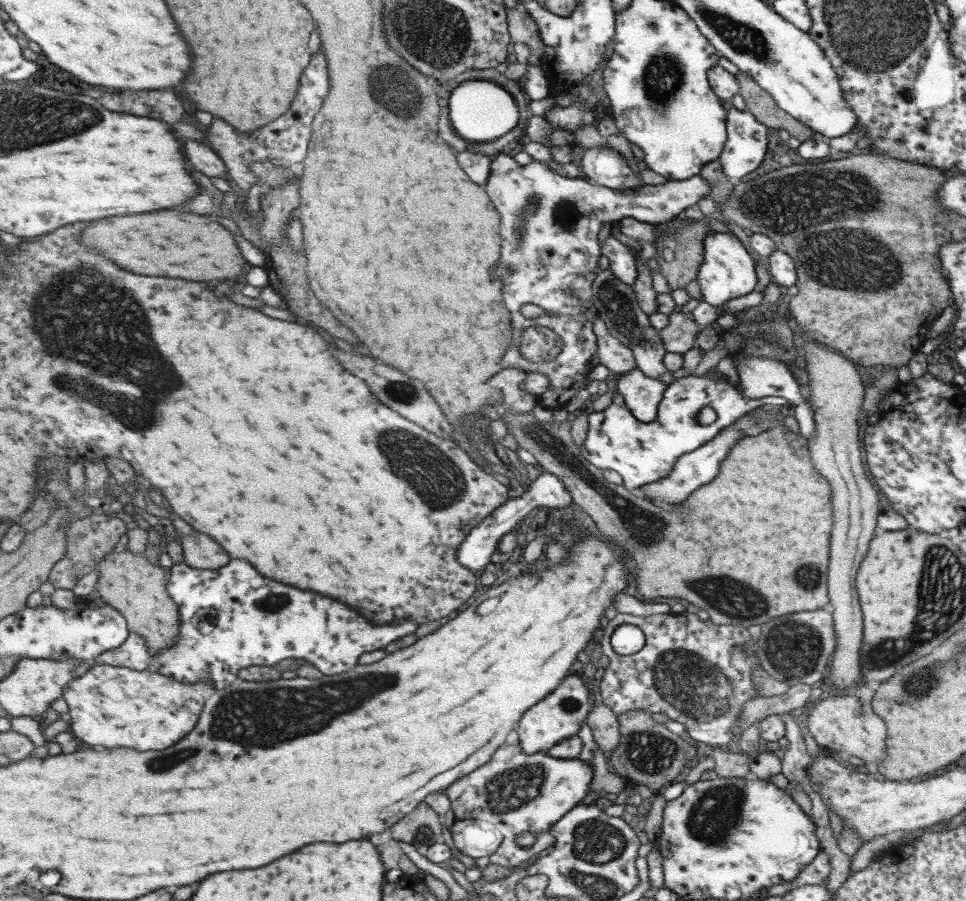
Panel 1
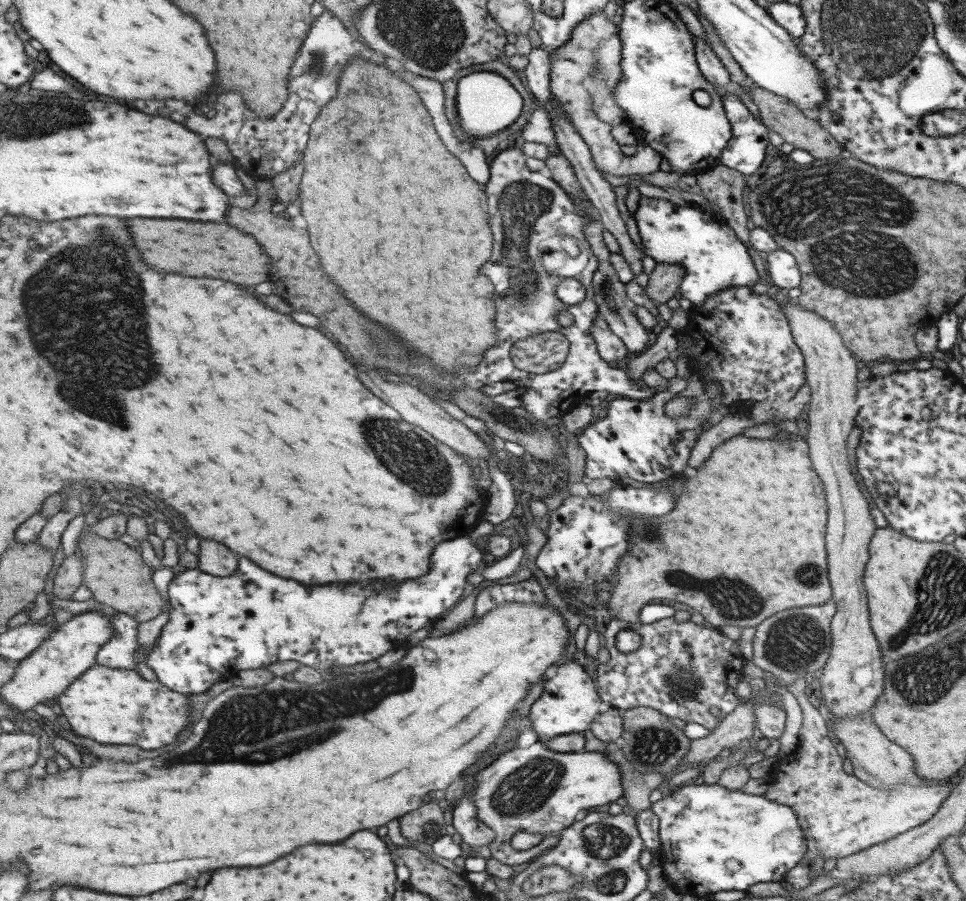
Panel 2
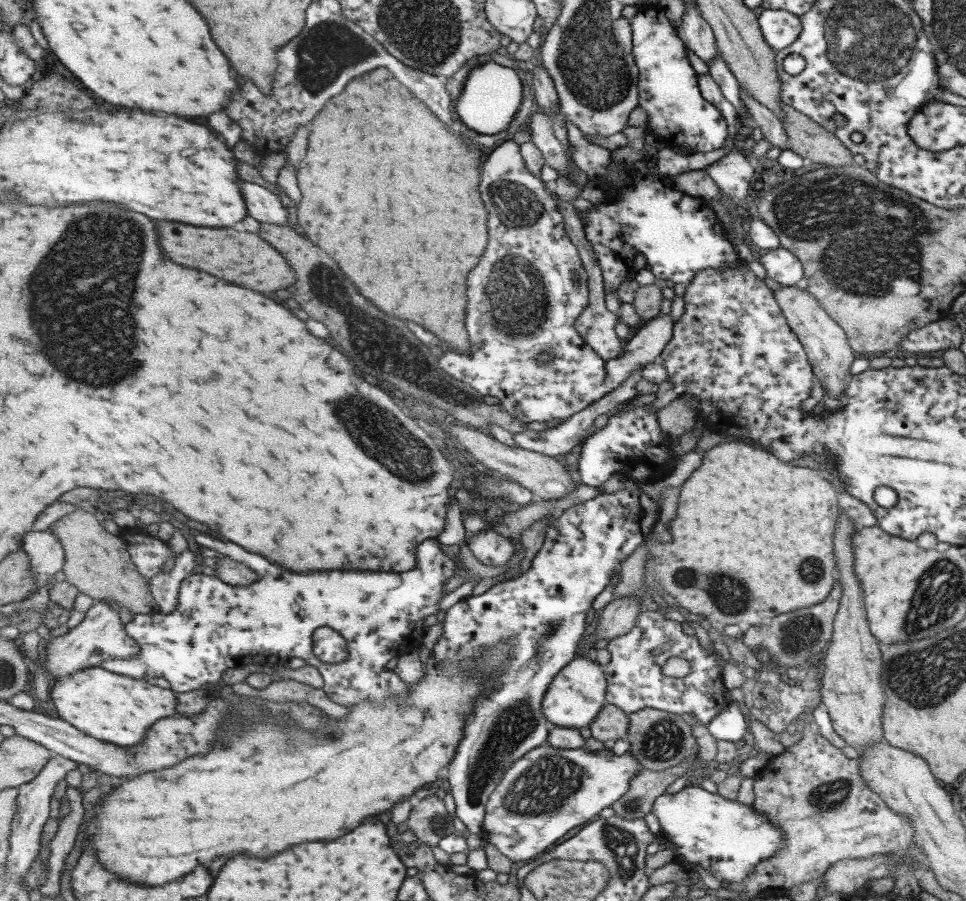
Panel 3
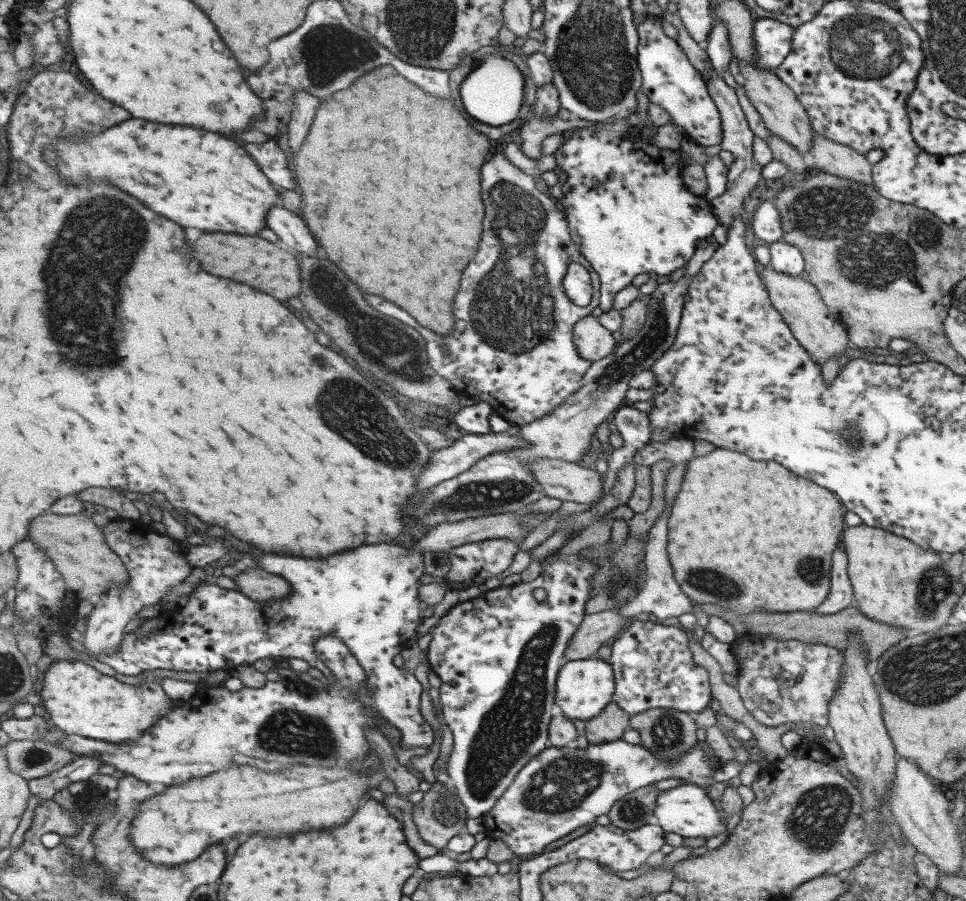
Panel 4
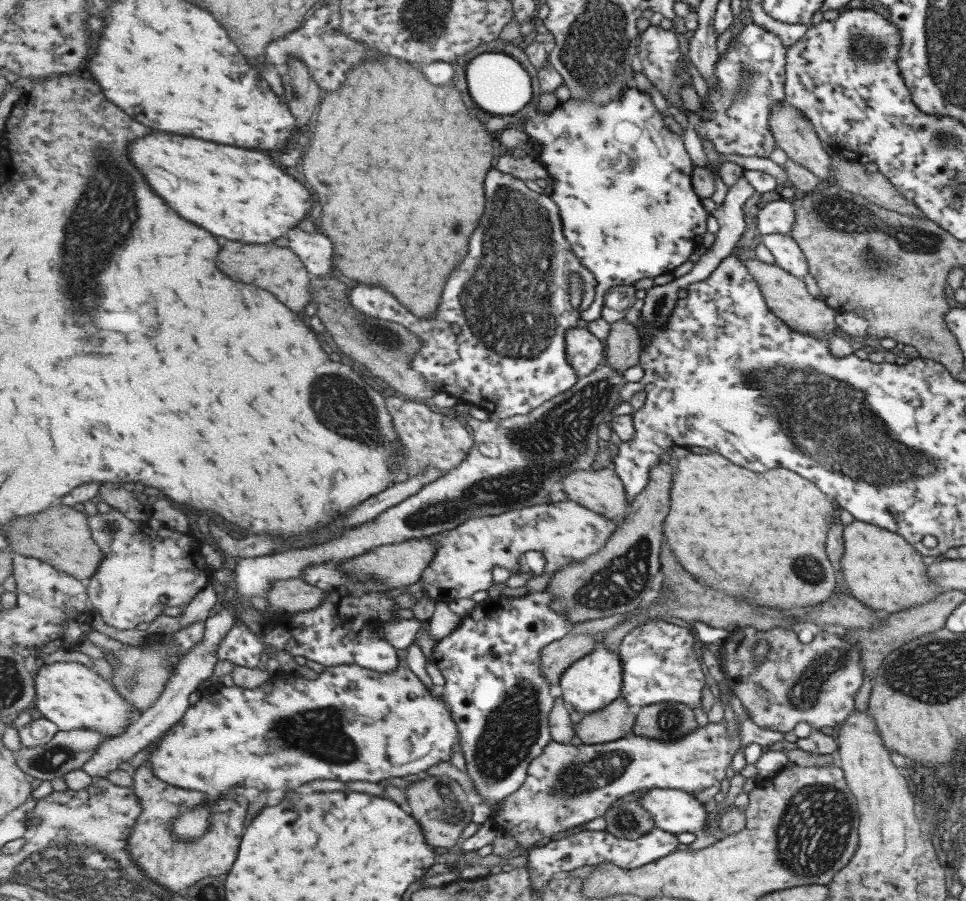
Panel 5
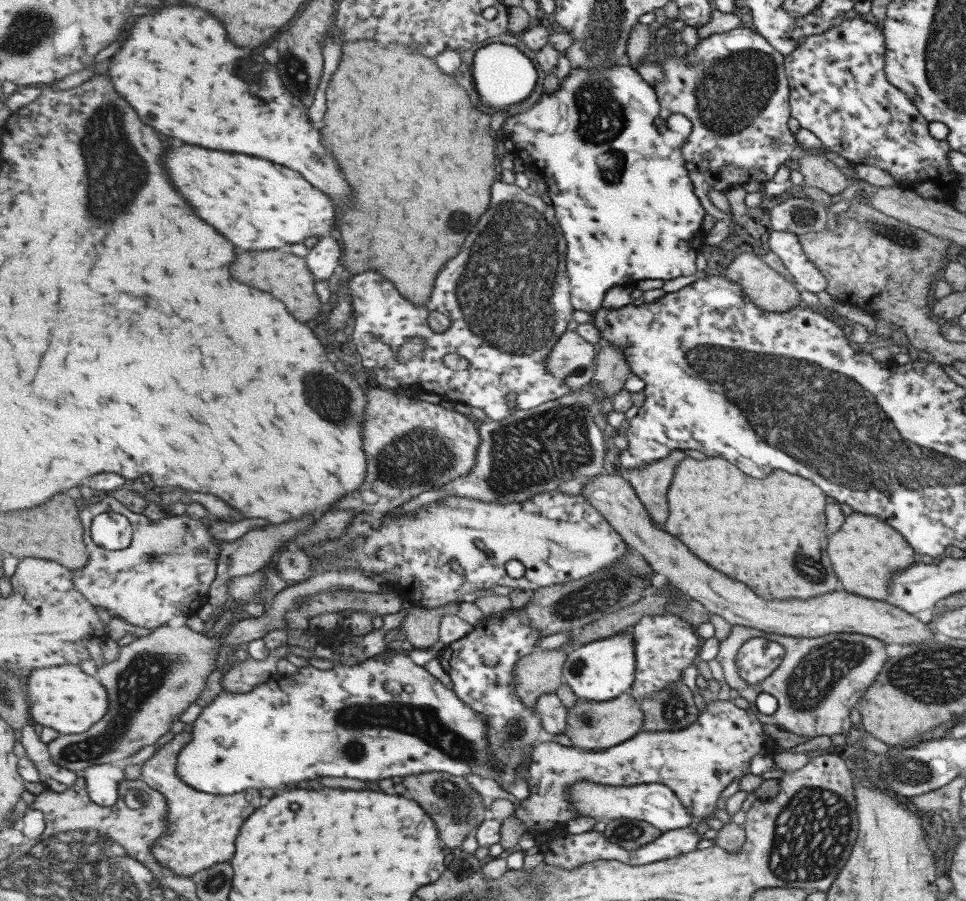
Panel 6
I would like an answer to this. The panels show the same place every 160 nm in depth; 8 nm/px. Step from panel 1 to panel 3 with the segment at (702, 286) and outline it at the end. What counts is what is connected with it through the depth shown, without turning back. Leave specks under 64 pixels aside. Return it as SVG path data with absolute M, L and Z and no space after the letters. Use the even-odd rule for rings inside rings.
M610 156L607 167L607 182L599 182L599 188L606 190L606 201L593 205L586 213L586 225L584 226L588 241L593 245L593 250L600 262L604 276L604 289L607 292L618 290L621 283L633 274L633 264L637 254L643 254L646 262L651 266L651 271L657 280L671 280L674 283L682 283L687 286L692 283L696 274L701 269L718 269L719 267L734 267L740 258L733 252L731 244L725 240L723 224L717 220L715 212L703 212L701 200L693 195L675 190L672 185L673 177L663 174L658 166L647 169L644 159L638 160L633 166L624 167ZM612 172L624 172L626 187L617 186L612 179Z

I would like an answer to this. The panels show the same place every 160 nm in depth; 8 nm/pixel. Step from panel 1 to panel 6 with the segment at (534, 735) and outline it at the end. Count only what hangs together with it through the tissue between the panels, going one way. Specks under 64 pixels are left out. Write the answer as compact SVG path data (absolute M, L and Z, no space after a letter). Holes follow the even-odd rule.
M631 631L581 645L568 653L564 680L579 699L605 702L629 692L636 682L636 636Z

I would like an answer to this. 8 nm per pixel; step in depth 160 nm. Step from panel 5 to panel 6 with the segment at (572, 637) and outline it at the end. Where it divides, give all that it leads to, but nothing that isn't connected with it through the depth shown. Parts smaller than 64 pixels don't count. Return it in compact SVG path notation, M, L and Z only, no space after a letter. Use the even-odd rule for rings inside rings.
M537 647L520 660L516 669L516 693L526 706L534 708L542 694L556 692L563 686L567 659L568 653L562 649Z

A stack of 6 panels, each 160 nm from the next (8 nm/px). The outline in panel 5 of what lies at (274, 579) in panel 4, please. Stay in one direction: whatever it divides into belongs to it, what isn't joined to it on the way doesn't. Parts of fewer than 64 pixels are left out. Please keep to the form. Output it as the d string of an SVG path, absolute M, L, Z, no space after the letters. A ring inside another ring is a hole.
M302 578L276 580L267 594L269 609L283 613L307 612L324 604L326 592L318 586L305 582Z

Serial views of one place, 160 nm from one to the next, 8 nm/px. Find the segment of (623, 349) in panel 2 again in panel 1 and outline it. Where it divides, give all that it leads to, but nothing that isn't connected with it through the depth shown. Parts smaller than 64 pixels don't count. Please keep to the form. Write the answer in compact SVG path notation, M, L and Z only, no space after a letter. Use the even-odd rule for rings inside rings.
M602 318L597 319L596 331L598 336L597 355L600 364L621 376L625 376L636 368L633 349L613 335Z

